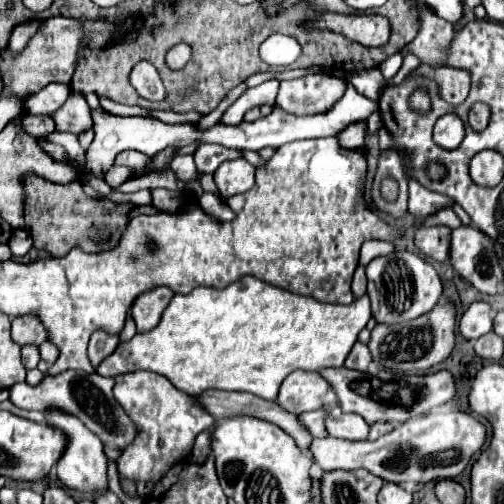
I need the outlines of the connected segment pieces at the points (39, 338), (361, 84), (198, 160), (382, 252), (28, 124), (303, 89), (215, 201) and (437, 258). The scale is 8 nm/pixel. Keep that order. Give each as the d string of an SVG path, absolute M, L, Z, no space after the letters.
M23 314L11 320L11 338L17 344L43 344L47 342L47 328L41 324L39 316Z
M371 68L367 72L355 72L349 76L351 84L355 84L355 88L359 92L363 92L363 96L371 96L373 100L379 100L383 88L385 88L385 80L379 72L379 68Z
M203 144L197 148L193 154L195 165L199 172L213 174L213 170L223 162L223 160L233 160L239 158L241 150L235 148L223 148L219 144Z
M369 240L363 244L361 248L361 264L367 266L373 258L377 256L389 256L391 252L395 252L395 246L389 244L389 242L381 242L381 240Z
M23 114L19 118L19 126L33 138L43 138L45 134L55 130L55 124L51 124L51 118L45 114Z
M311 74L297 80L283 80L273 106L255 106L245 112L245 122L267 116L271 108L283 108L295 116L311 116L323 112L343 94L343 80L331 74Z
M203 194L200 197L200 205L208 215L218 220L231 221L236 217L229 206L214 194Z
M436 226L417 230L414 244L421 254L425 254L433 262L445 262L449 258L451 229Z

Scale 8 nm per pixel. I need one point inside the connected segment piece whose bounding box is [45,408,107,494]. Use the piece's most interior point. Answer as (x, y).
(83, 465)

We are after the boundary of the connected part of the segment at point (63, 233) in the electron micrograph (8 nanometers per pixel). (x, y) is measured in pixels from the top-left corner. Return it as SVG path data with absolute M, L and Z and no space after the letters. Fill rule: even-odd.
M75 180L71 184L55 184L55 182L43 184L43 200L35 196L35 212L27 212L27 208L23 208L23 214L35 216L35 220L27 220L27 228L31 228L31 224L39 224L39 228L43 228L43 232L35 232L35 240L33 240L35 248L47 250L51 256L65 256L73 246L81 246L87 252L97 252L97 248L105 246L103 242L91 240L89 236L91 228L99 228L99 230L107 228L109 238L119 242L119 236L129 222L127 212L131 208L133 204L113 204L111 200L87 198L81 190L81 182ZM47 192L51 192L51 196L47 196ZM39 216L43 216L43 220L39 220Z

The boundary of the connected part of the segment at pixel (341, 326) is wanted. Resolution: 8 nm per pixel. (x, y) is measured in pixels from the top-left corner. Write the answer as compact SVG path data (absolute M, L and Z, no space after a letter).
M241 276L225 288L199 286L189 294L175 294L165 308L161 322L155 330L135 334L129 342L121 344L111 356L107 356L97 374L117 376L135 370L151 370L163 374L175 384L175 388L187 394L201 394L207 388L217 390L243 390L265 400L275 400L279 384L295 370L317 372L329 366L343 366L359 332L371 318L367 294L355 298L351 304L327 304L311 296L293 294L277 288L269 282L257 280L255 276Z

